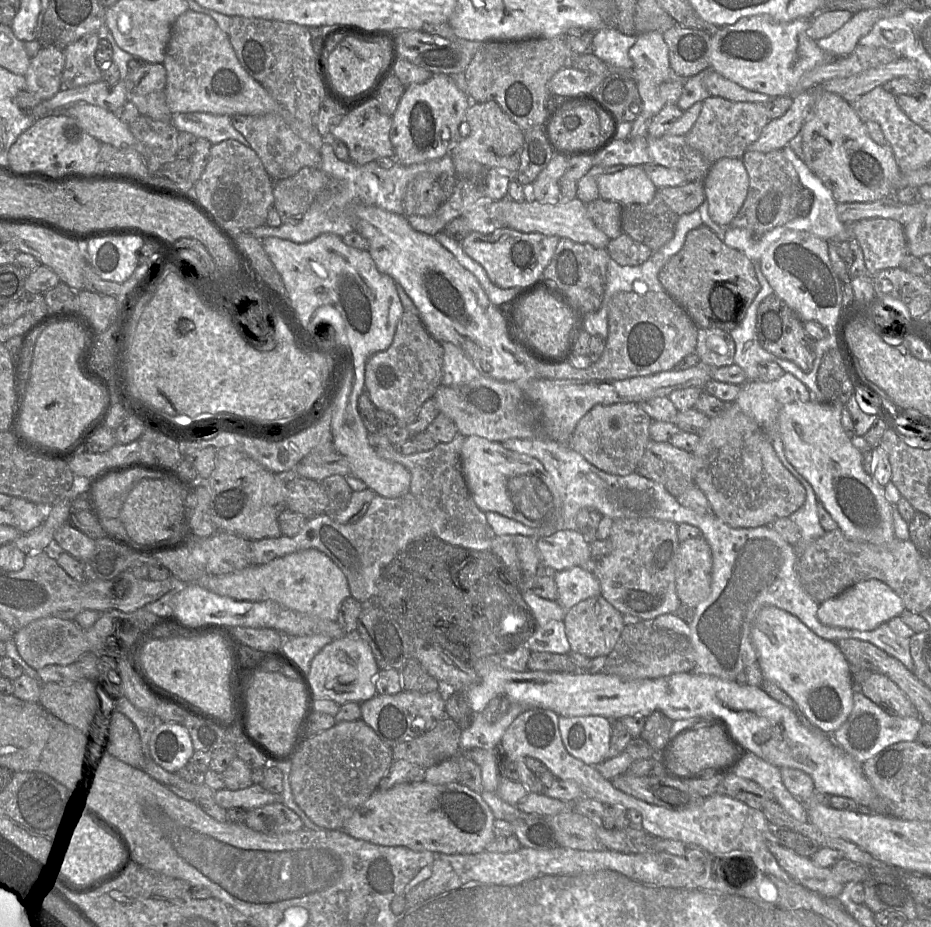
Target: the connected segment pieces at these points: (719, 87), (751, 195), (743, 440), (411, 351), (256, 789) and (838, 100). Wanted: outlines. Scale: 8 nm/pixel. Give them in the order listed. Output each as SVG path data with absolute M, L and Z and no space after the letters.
M710 71L706 75L705 86L710 96L721 97L734 102L767 103L774 98L763 93L748 90L715 71Z
M783 149L766 153L746 151L741 160L748 173L748 192L739 212L725 228L744 228L758 238L775 227L810 214L815 195L800 182Z
M733 403L728 404L720 415L710 418L707 428L699 434L699 442L692 455L695 485L708 499L713 514L732 528L770 526L779 518L789 517L806 500L805 488L784 467L762 428Z
M404 311L397 324L393 341L388 349L371 355L365 365L365 391L377 409L393 414L398 421L409 420L422 404L432 398L443 376L444 349L442 344L427 331L419 315Z
M252 784L250 787L238 790L217 790L214 799L219 806L225 809L243 807L247 810L282 802L281 794L271 793L261 784Z
M816 90L814 106L800 131L804 163L828 188L837 203L873 202L892 195L900 169L891 147L872 140L865 123L841 96Z

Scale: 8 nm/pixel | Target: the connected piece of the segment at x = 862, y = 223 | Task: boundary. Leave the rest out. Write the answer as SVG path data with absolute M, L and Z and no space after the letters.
M868 218L845 224L850 227L850 233L861 247L865 266L869 275L900 266L902 259L908 254L904 225L893 219Z

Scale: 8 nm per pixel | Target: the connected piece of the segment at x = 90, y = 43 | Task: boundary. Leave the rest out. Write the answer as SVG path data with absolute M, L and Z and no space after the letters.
M87 34L64 48L61 89L73 89L102 80L102 67L95 59L101 35Z

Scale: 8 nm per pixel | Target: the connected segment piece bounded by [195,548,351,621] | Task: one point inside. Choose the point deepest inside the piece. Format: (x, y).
(308, 581)

